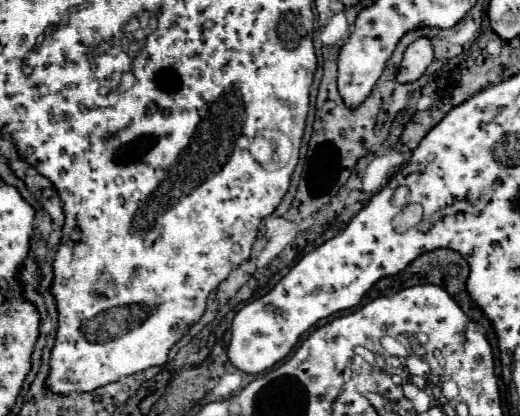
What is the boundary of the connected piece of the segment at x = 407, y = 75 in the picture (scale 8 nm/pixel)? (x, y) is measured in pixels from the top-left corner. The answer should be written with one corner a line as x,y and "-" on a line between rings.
420,37
416,39
412,45
408,45
408,49
404,51
404,59
400,63
398,75
396,79
400,83
408,83
408,81
416,81
426,67
432,63
434,53
432,53
432,43
428,37

